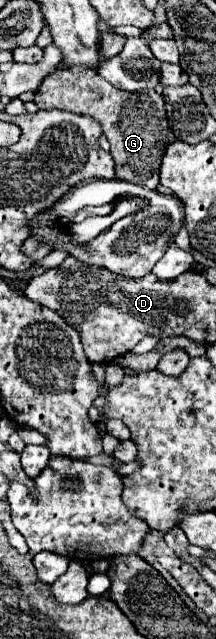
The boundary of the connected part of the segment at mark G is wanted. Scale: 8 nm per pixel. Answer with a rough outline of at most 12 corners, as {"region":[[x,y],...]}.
{"region":[[90,69],[50,73],[38,109],[96,119],[116,179],[156,189],[176,141],[162,95]]}

